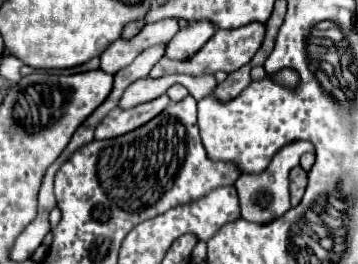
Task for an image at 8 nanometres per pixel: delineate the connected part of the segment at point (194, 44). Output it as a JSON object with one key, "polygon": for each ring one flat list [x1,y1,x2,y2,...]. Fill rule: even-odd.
{"polygon":[[211,21,189,23,187,27,179,29,177,35,169,41,165,57,179,61,189,59,205,45,205,41,209,41,209,37,213,37,213,33,215,33,215,25]]}

